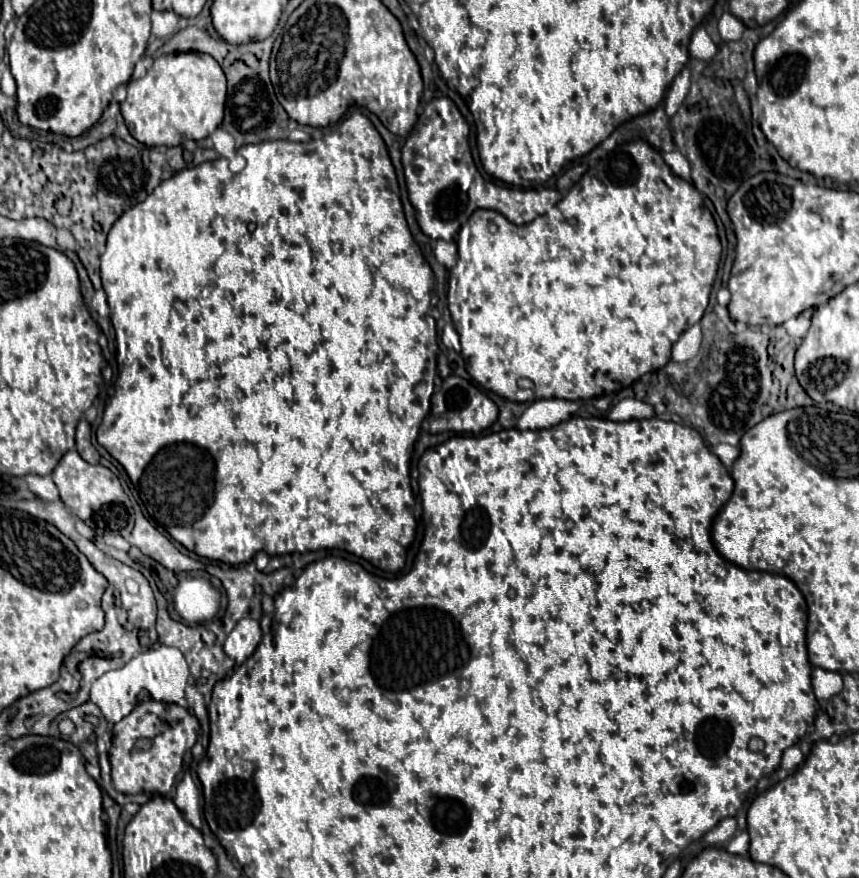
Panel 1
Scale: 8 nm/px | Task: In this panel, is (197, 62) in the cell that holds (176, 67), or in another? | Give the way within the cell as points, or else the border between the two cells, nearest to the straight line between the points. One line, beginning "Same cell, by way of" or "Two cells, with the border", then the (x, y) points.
Same cell, by way of (187, 61)

